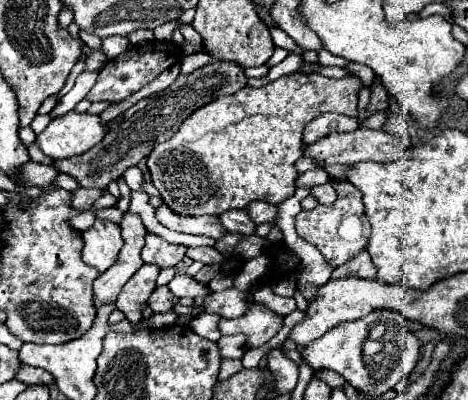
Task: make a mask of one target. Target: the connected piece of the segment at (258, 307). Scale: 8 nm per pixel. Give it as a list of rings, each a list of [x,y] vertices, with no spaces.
[[[252,302],[240,318],[232,318],[232,320],[220,318],[218,328],[224,336],[244,334],[248,338],[250,348],[260,348],[280,332],[282,322],[284,316],[268,310],[264,304]]]

